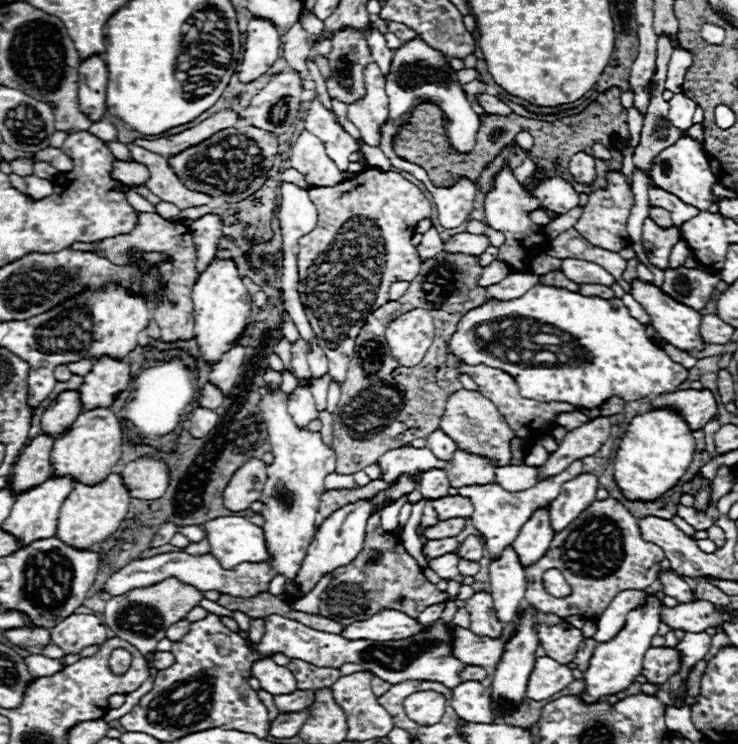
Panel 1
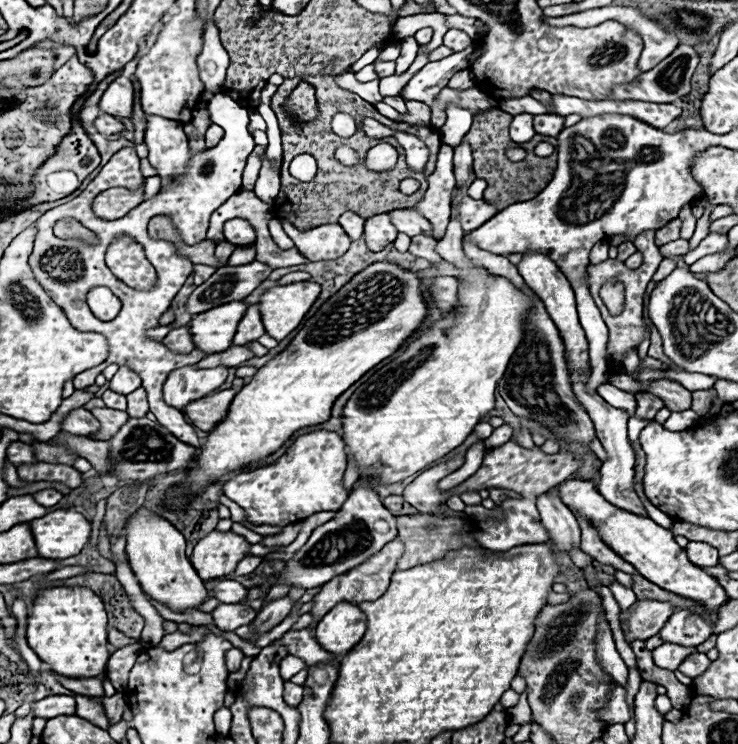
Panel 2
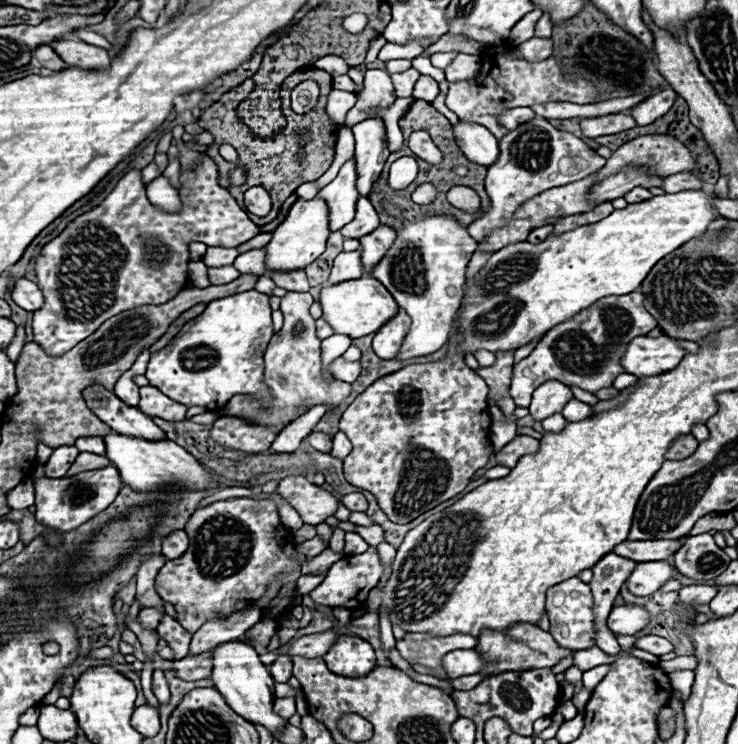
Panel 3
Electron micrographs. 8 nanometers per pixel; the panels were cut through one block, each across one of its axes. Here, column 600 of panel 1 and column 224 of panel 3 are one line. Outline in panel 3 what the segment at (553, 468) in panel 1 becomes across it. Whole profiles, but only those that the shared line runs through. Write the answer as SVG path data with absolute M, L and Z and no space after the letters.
M238 416L218 418L212 426L212 438L218 444L234 450L244 450L244 452L268 450L276 436L278 432L272 426L248 424Z

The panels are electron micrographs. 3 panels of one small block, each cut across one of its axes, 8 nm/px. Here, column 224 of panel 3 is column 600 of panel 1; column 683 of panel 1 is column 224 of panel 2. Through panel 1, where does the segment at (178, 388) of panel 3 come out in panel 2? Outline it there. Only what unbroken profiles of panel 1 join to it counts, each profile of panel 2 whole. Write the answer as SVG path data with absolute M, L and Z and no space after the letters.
M194 364L176 368L168 374L164 382L164 400L174 408L184 410L184 406L196 398L216 392L228 378L226 366L216 368L196 368Z

